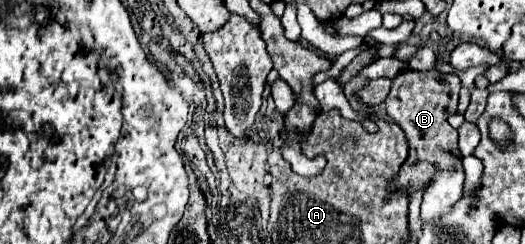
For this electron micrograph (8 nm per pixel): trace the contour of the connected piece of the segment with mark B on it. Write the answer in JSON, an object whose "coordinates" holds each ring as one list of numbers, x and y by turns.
{"coordinates":[[403,70,393,78,391,92,385,100,389,118,399,124,409,142,409,158,401,166,395,182,391,186,403,188,409,196,415,188,427,186,435,170,453,170,461,166,461,152,457,148,457,130,449,126,447,118,457,112,461,80,455,74,441,74,437,70,417,72]]}

